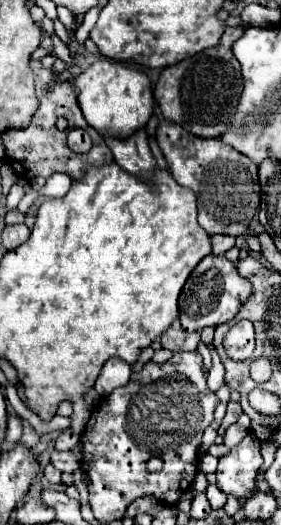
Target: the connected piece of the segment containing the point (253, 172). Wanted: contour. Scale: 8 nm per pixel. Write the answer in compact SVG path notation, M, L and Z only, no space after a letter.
M168 121L158 127L156 139L176 183L196 193L198 223L204 227L204 231L210 235L246 235L248 225L260 207L258 165L246 155L240 155L234 147L224 145L220 139L200 139L194 135L186 157L186 139L190 143L190 133L186 133L186 129L180 125L168 125Z

